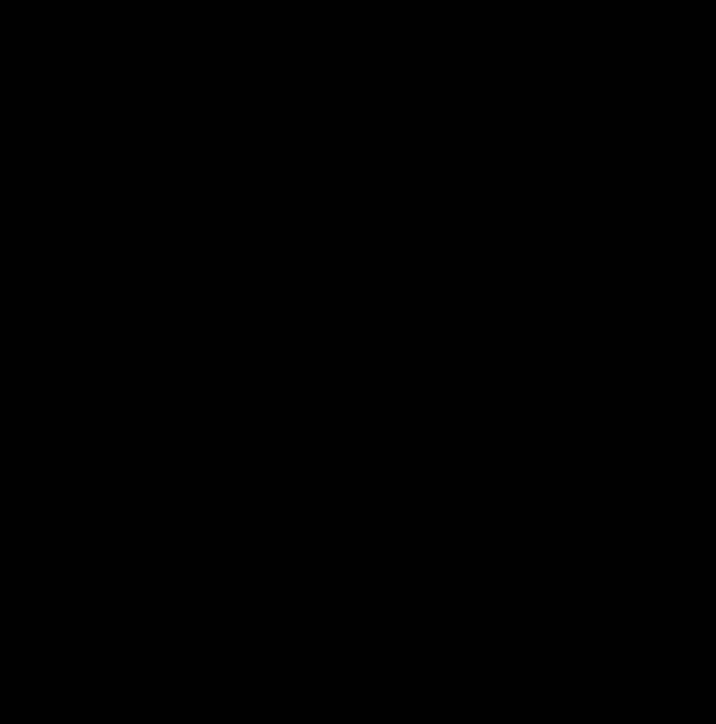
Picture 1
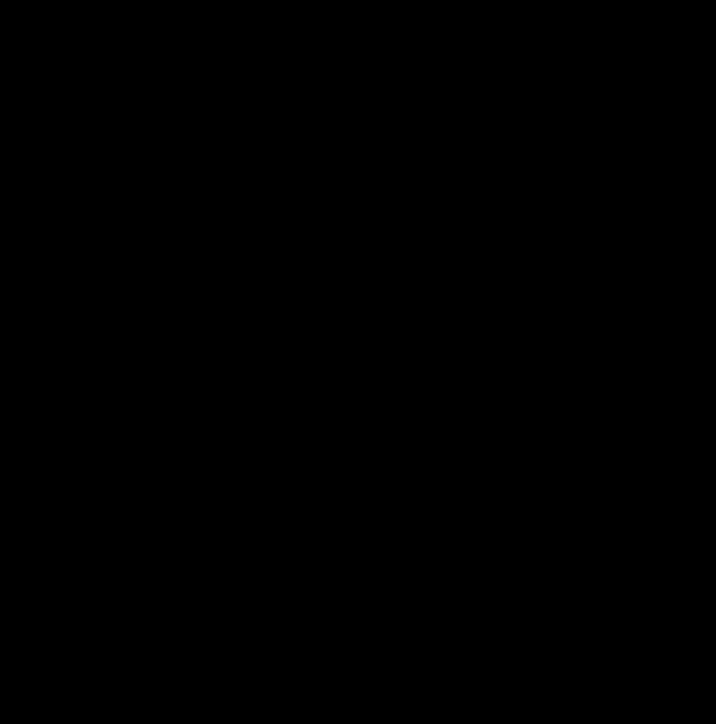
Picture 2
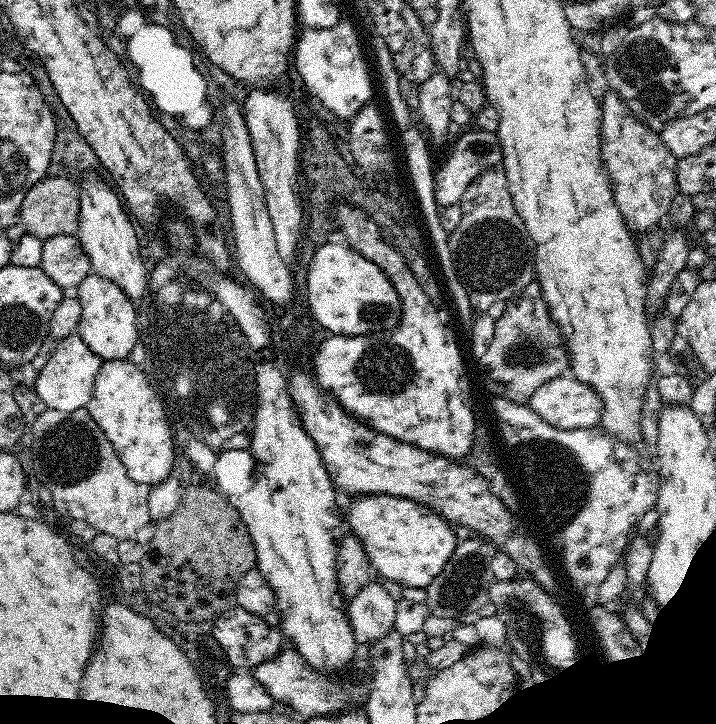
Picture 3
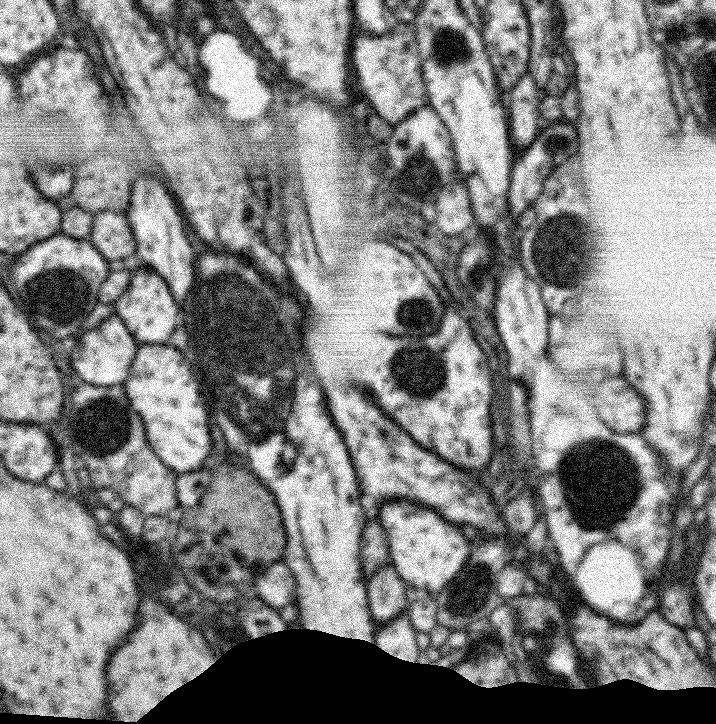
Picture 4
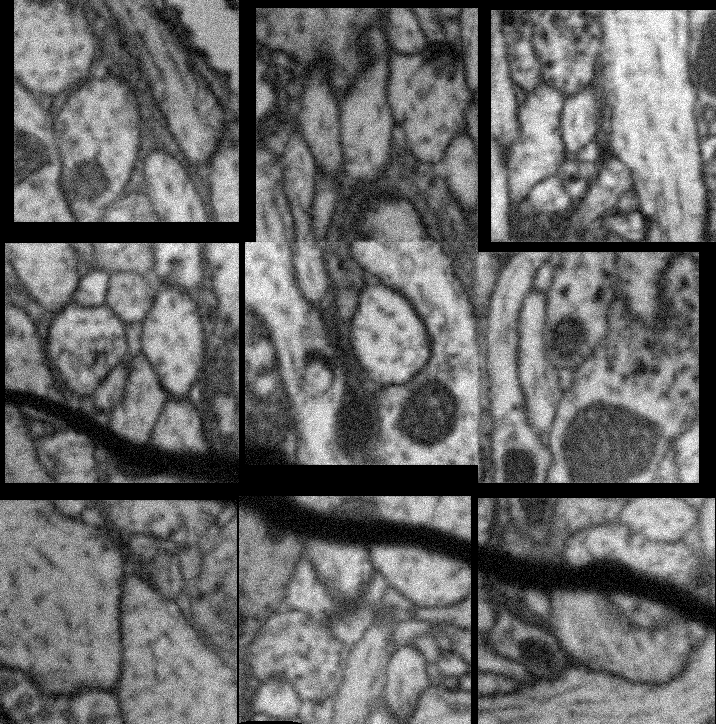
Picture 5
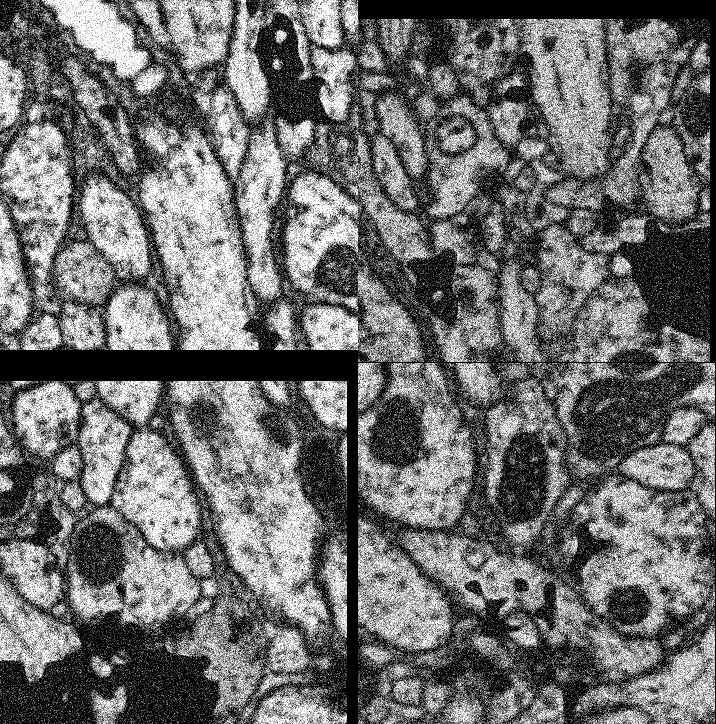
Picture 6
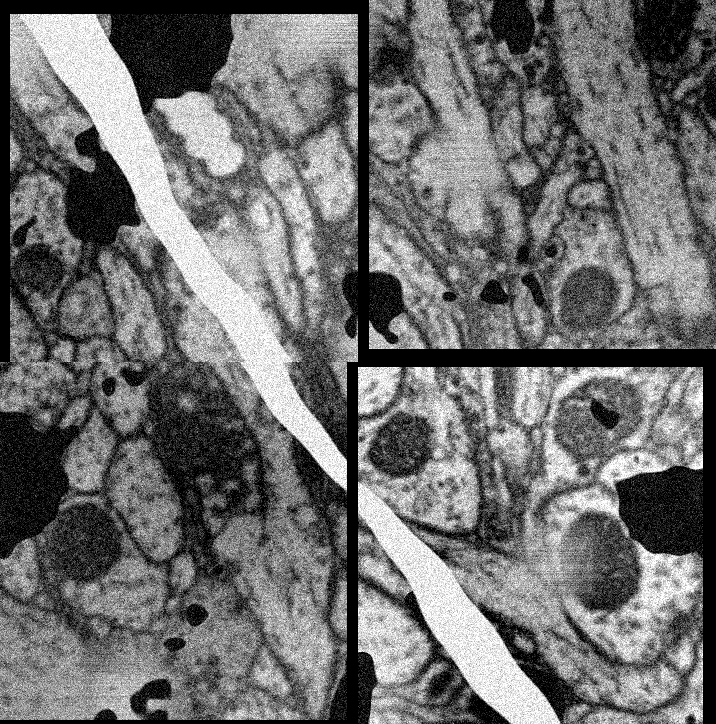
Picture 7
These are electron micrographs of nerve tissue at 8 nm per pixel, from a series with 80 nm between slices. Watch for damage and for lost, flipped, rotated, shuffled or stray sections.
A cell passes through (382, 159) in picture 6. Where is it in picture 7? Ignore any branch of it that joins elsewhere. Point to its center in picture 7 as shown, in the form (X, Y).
(429, 171)

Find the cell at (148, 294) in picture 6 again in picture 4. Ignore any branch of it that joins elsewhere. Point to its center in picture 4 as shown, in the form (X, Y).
(148, 308)

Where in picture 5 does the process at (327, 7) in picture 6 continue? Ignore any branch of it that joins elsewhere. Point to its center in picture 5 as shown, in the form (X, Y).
(404, 31)

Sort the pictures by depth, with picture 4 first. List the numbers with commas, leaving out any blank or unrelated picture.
4, 3, 7, 5, 6

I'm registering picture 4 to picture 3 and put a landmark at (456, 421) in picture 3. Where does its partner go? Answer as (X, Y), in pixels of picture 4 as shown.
(474, 426)

